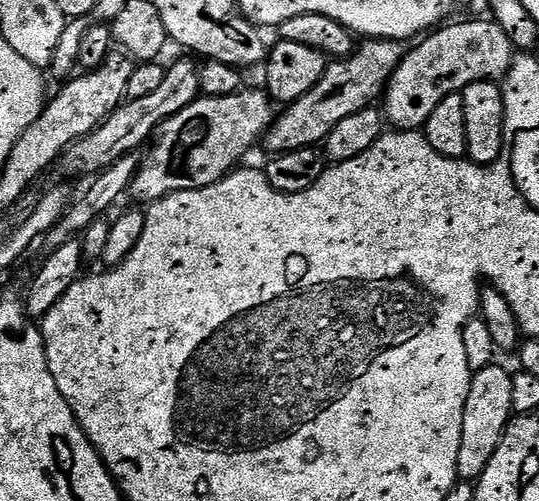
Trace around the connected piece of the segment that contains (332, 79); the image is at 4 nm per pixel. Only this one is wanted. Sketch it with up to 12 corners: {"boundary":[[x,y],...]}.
{"boundary":[[371,38],[279,113],[272,154],[323,145],[373,107],[404,58]]}

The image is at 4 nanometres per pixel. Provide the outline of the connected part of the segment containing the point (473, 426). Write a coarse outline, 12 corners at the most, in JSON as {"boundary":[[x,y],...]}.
{"boundary":[[474,373],[457,477],[479,481],[513,419],[513,373]]}

